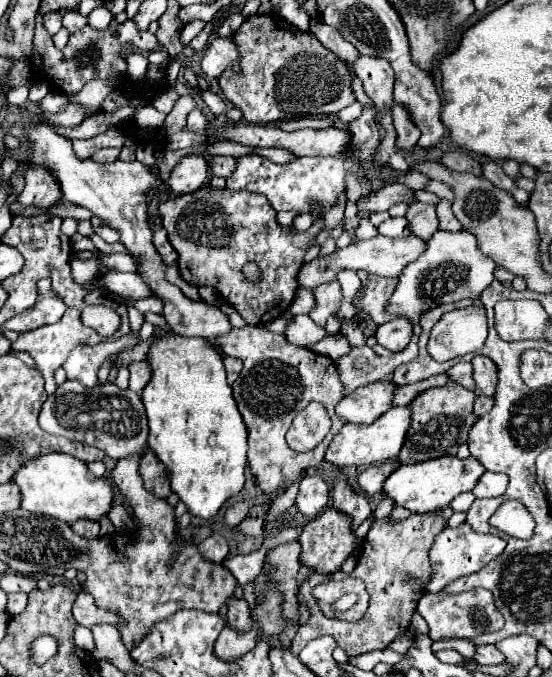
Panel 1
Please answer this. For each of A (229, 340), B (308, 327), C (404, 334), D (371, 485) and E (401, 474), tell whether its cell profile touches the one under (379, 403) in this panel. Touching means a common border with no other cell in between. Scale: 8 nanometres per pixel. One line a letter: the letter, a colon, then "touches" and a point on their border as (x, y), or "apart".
A: touches (336, 414)
B: apart
C: apart
D: apart
E: apart

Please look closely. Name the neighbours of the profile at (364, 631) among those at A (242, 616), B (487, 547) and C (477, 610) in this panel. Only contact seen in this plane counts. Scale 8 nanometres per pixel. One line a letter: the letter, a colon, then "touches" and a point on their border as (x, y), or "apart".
A: apart
B: touches (429, 559)
C: touches (417, 601)

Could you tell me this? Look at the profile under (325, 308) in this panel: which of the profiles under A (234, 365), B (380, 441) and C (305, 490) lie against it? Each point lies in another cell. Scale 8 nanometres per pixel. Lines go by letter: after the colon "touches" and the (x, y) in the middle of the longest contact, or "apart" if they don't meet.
A: apart
B: apart
C: apart

